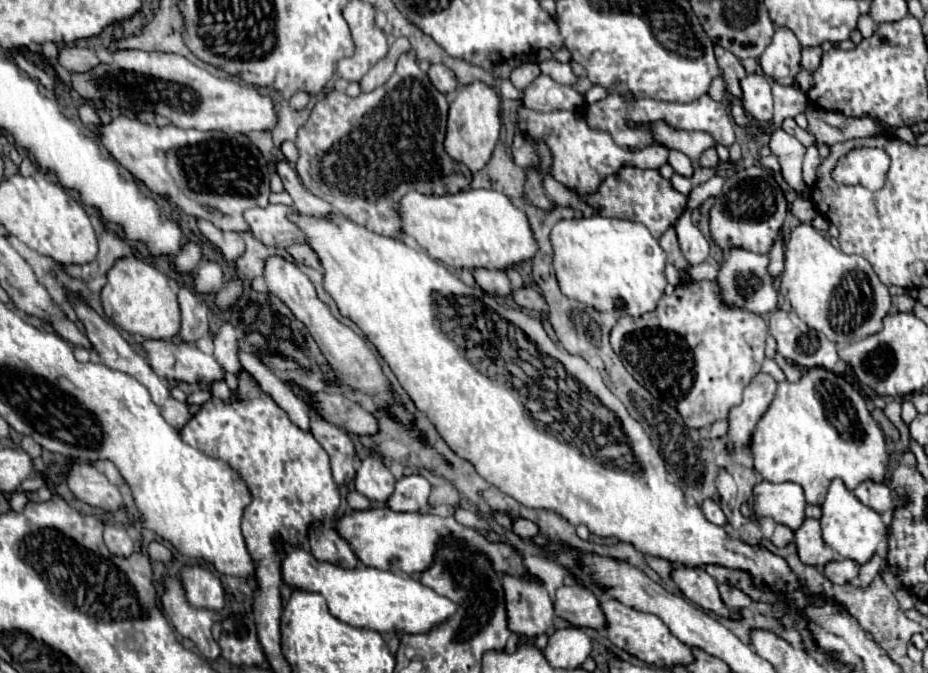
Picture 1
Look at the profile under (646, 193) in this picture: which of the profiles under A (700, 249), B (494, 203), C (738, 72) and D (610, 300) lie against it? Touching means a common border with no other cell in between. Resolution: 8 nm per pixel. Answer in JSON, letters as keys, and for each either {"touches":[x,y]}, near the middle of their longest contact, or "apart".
{"A":{"touches":[678,217]},"B":"apart","C":"apart","D":{"touches":[630,220]}}

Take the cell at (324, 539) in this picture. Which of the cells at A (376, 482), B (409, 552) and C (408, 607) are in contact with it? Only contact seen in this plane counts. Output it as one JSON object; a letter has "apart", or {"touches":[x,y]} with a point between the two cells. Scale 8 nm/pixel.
{"A":"apart","B":{"touches":[347,543]},"C":{"touches":[332,563]}}

